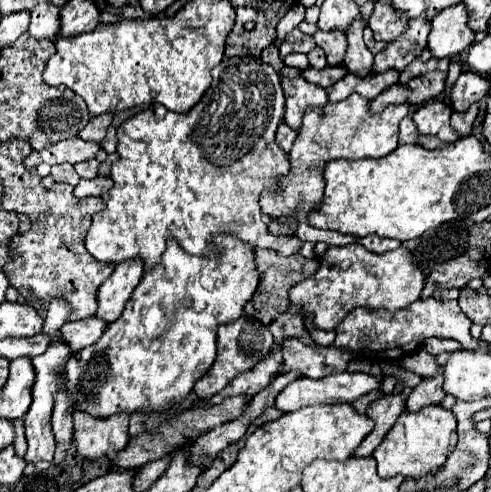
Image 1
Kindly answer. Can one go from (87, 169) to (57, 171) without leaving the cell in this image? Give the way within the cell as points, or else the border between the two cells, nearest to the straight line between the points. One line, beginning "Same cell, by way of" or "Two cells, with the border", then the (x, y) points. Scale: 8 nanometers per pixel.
Two cells, with the border (73, 165), (74, 170), (76, 170), (77, 175), (80, 175), (81, 179)

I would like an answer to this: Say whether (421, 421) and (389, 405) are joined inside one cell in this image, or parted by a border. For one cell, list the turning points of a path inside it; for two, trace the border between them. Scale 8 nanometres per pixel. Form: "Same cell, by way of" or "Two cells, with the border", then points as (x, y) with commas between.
Two cells, with the border (372, 456), (374, 450), (386, 437), (388, 430), (392, 428), (396, 420), (406, 409)

